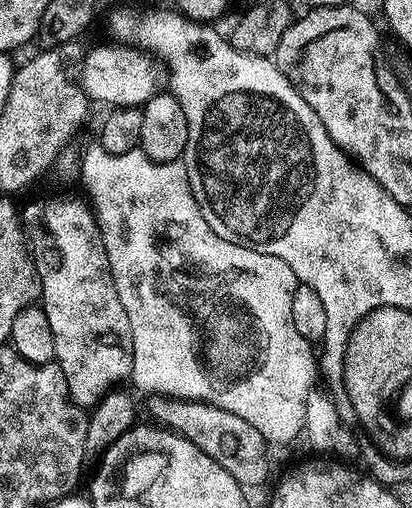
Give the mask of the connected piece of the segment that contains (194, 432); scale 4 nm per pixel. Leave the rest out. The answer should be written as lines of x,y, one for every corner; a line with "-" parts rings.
152,395
147,404
151,416
156,425
183,436
189,442
193,442
217,466
221,466
242,484
244,489
255,488
267,476
267,451
269,445
257,430
253,430
245,418
237,418
235,414
229,414
229,410
221,410
212,404
200,404
197,400
172,400
166,396

